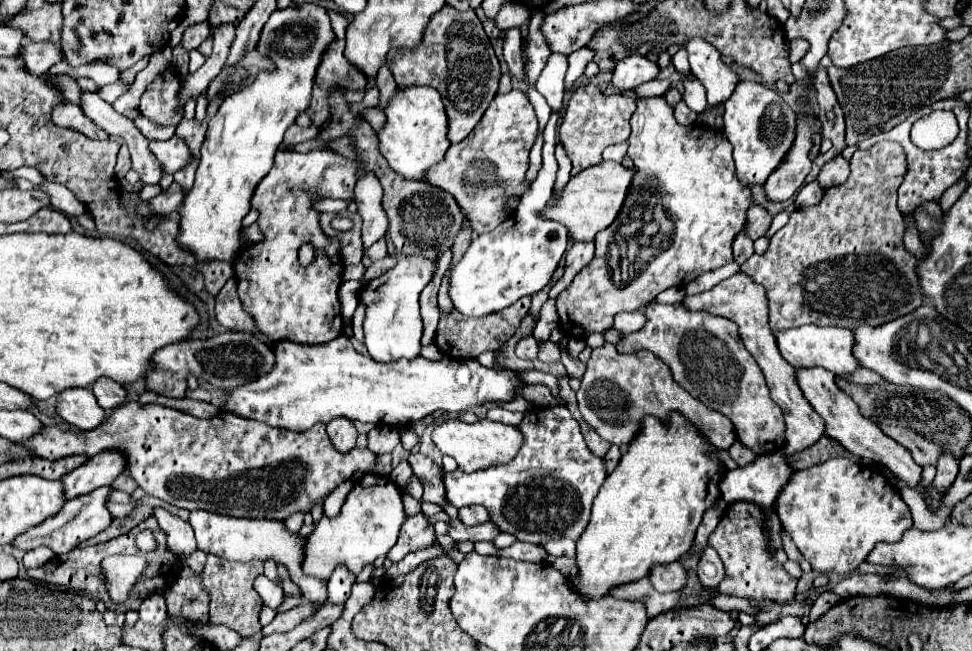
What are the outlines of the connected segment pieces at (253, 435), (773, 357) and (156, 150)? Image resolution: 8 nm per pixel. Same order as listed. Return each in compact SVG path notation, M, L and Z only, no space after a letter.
M127 402L111 412L111 416L97 428L85 432L63 432L57 426L43 426L43 430L25 442L35 456L47 460L59 460L59 456L85 454L95 456L107 448L117 448L127 456L129 476L149 494L161 498L177 508L207 510L237 518L261 518L261 520L285 520L295 512L307 514L315 504L321 504L341 482L349 480L355 472L369 474L377 464L377 454L367 448L355 446L347 456L335 452L325 424L315 424L309 430L293 432L285 428L271 428L259 420L245 420L233 412L219 412L209 420L195 418L187 412L167 408L161 404L139 406Z
M737 272L727 280L721 280L717 286L713 286L707 292L695 294L695 296L687 296L683 300L683 304L691 310L707 310L715 316L723 316L733 320L739 326L739 336L743 338L745 348L751 352L751 356L757 360L757 364L761 366L765 378L767 378L767 386L771 390L771 394L777 394L777 404L781 406L781 410L785 412L785 454L791 456L797 450L805 450L809 446L813 446L825 432L825 422L823 418L811 408L811 404L805 400L803 392L797 386L795 380L795 368L791 368L791 364L787 364L781 356L779 356L779 348L775 344L775 336L769 330L769 306L767 306L767 296L765 296L765 288L761 288L755 280L751 280L751 276Z
M177 136L169 140L151 142L151 152L157 156L161 168L167 174L175 174L177 170L183 170L193 160L191 148L187 148L187 144L183 144L183 140L179 140Z

